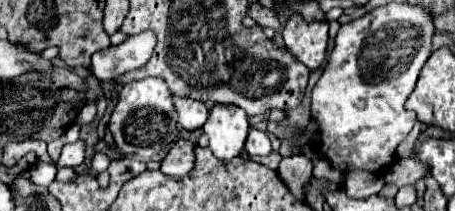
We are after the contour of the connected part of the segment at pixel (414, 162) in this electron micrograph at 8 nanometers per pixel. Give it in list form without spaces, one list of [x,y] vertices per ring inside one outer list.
[[[417,157],[411,159],[401,159],[399,163],[395,163],[389,171],[389,183],[403,187],[403,185],[413,185],[419,179],[423,179],[427,173],[431,171],[431,167],[427,167],[427,163],[419,161]]]

